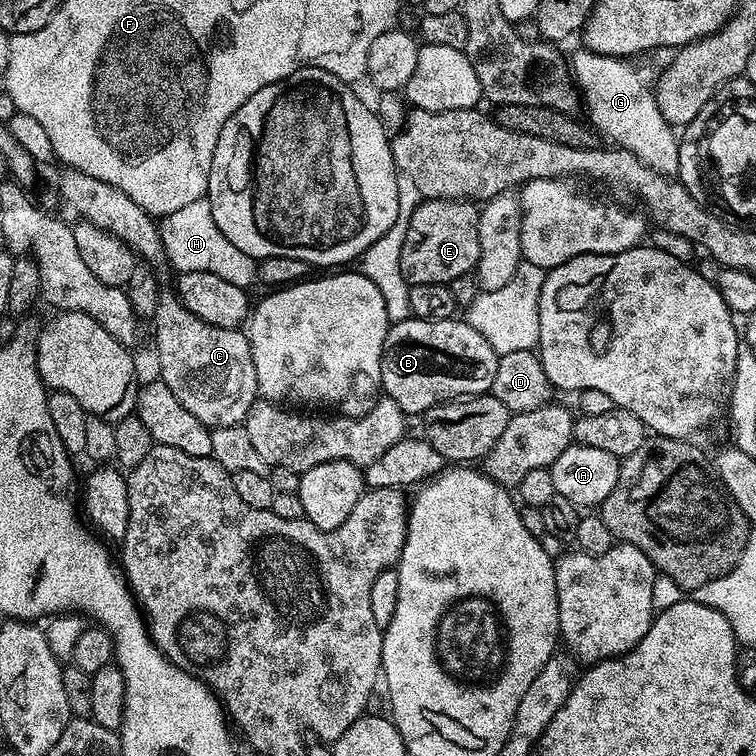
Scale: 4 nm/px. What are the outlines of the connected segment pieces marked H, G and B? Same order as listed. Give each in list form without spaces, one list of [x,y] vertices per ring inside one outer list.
[[[207,198],[198,202],[190,202],[190,206],[182,206],[182,210],[174,210],[174,214],[163,217],[159,221],[160,241],[164,246],[166,260],[176,267],[177,273],[206,270],[206,274],[218,274],[225,282],[234,282],[234,286],[248,290],[251,284],[257,283],[257,261],[250,254],[242,254],[222,230],[218,230],[218,222],[214,222],[212,207]]]
[[[579,51],[572,58],[570,56],[570,76],[579,89],[583,111],[588,111],[587,123],[601,137],[609,136],[615,147],[630,150],[630,154],[646,162],[646,166],[658,174],[675,177],[680,170],[678,132],[666,122],[666,118],[662,118],[655,91],[644,85],[643,78],[628,65],[631,63],[627,59]]]
[[[415,318],[398,320],[389,327],[386,342],[382,346],[382,378],[380,379],[380,386],[383,395],[389,400],[398,402],[398,406],[404,413],[412,414],[412,412],[417,412],[417,414],[423,414],[431,410],[435,404],[445,404],[448,400],[462,400],[466,396],[482,396],[491,393],[494,374],[498,374],[500,357],[500,353],[494,350],[494,346],[490,346],[490,342],[486,342],[486,338],[482,338],[482,334],[478,334],[478,330],[474,330],[474,326],[470,326],[467,319],[453,318],[442,322],[426,322]]]

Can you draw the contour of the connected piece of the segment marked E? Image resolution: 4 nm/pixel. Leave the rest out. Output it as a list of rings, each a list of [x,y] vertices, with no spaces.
[[[426,200],[410,214],[406,238],[400,244],[400,269],[409,285],[438,282],[451,285],[454,278],[472,272],[480,257],[480,208],[470,200]]]

